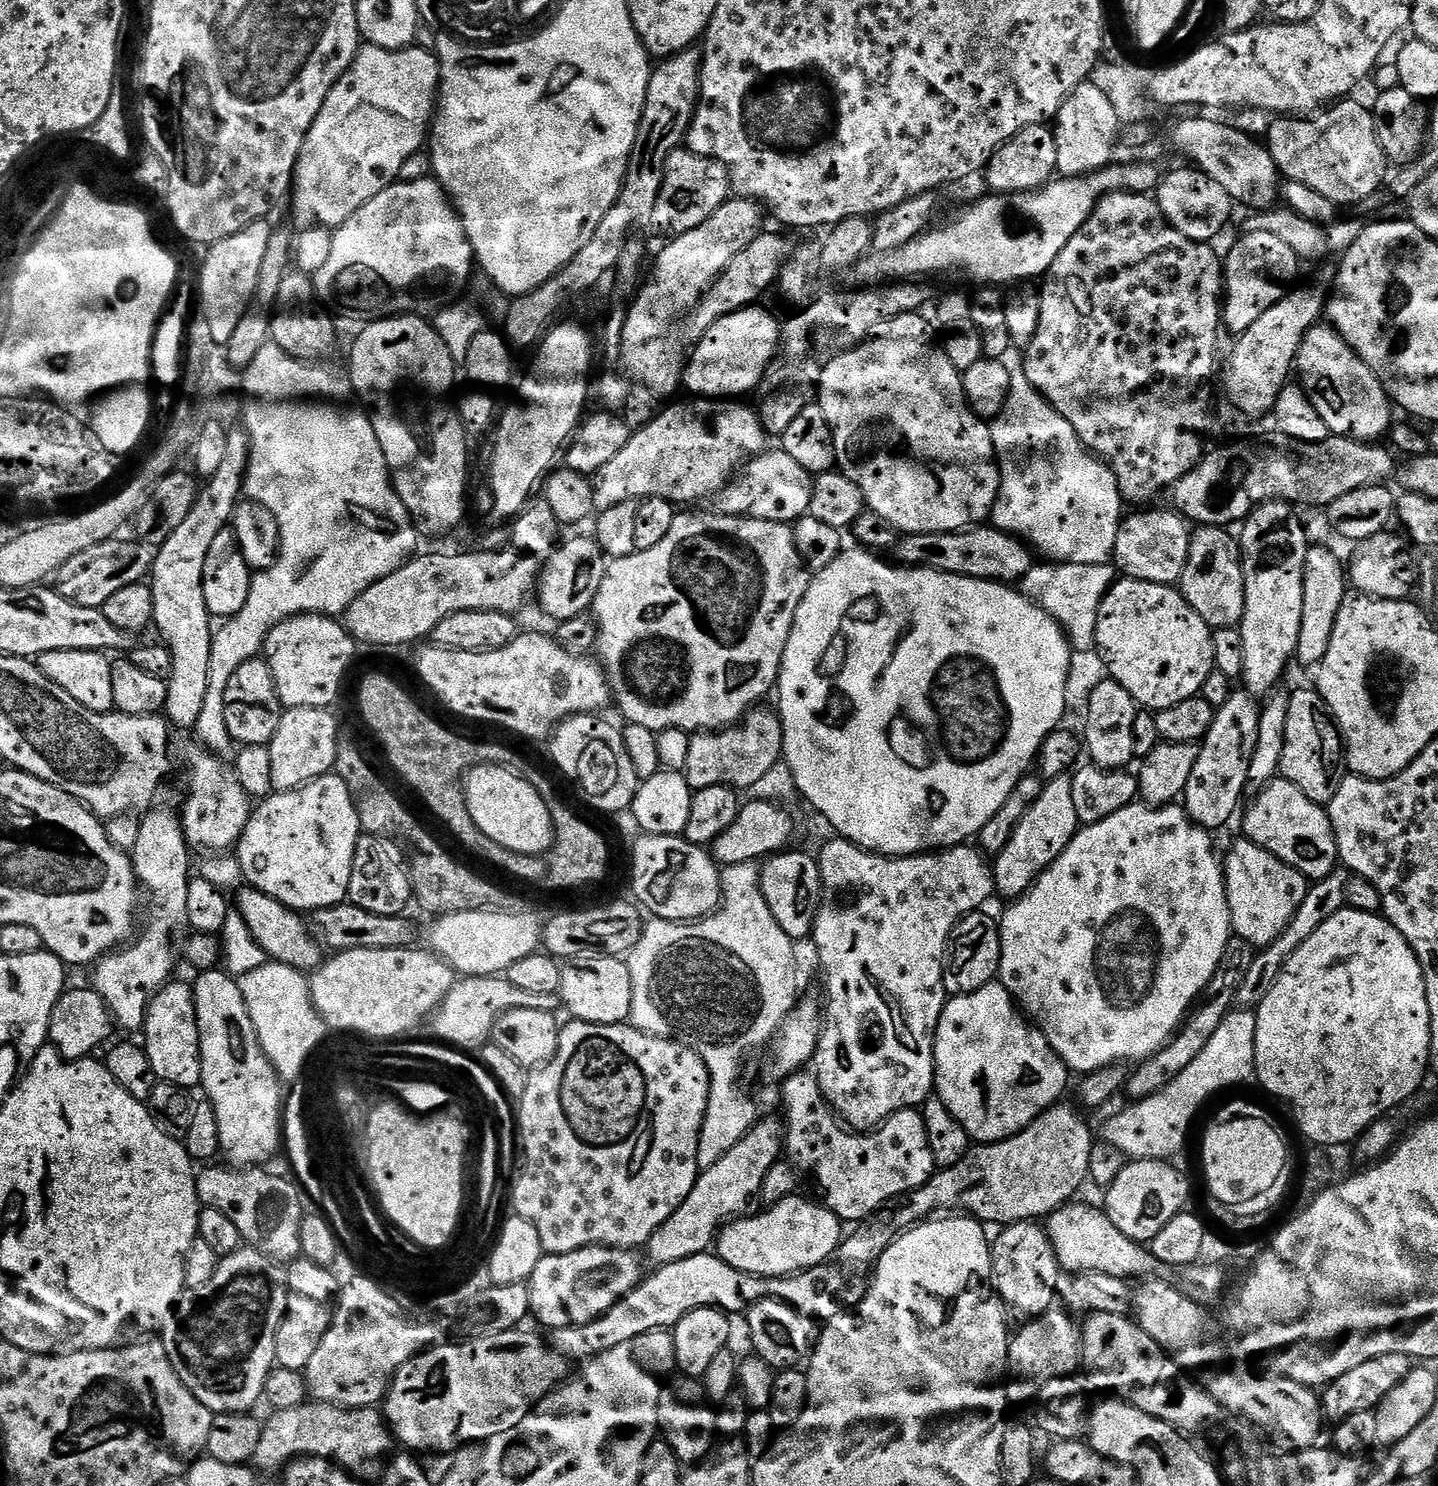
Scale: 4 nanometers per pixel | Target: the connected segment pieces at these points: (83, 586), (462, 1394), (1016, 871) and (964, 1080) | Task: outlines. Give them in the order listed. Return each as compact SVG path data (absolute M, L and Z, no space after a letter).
M124 539L107 540L98 546L90 546L90 550L82 550L82 554L74 554L54 577L60 596L78 606L103 609L106 598L111 598L117 590L141 583L152 571L153 545Z
M513 1330L511 1332L503 1332L502 1334L490 1334L489 1336L473 1336L471 1338L461 1339L460 1344L444 1344L441 1348L437 1346L429 1347L420 1353L419 1356L412 1360L407 1360L405 1364L396 1370L391 1384L388 1386L388 1395L382 1401L382 1411L384 1418L388 1422L388 1427L392 1430L392 1435L397 1441L400 1440L405 1444L405 1449L411 1450L413 1453L420 1452L449 1452L455 1453L457 1450L483 1441L494 1438L494 1434L506 1434L506 1430L514 1430L514 1426L518 1426L518 1422L522 1422L522 1418L526 1418L532 1409L536 1407L540 1401L547 1398L551 1392L555 1392L557 1387L569 1379L570 1361L561 1354L555 1352L549 1346L549 1343L540 1336L535 1336L532 1332L524 1332L525 1330Z
M1059 776L1047 781L1042 794L1038 794L1038 802L1030 806L1022 822L1018 822L1010 842L1006 842L1006 850L1002 850L994 858L996 892L1004 895L1008 902L1020 899L1036 883L1036 879L1060 857L1062 850L1070 846L1081 827L1074 807L1072 776Z
M993 982L974 990L974 994L953 996L944 1005L944 1013L936 1027L936 1082L935 1095L966 1126L973 1141L994 1144L997 1140L1009 1140L1023 1128L1030 1126L1048 1108L1061 1099L1070 1077L1069 1068L1046 1042L1037 1025L1022 1015L1012 995L1003 984Z

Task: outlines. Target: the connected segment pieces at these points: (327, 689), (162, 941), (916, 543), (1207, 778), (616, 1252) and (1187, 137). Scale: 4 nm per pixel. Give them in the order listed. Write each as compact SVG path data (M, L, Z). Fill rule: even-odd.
M319 614L289 616L280 624L275 624L264 642L263 655L274 674L274 684L278 686L281 705L289 708L327 708L340 696L340 687L344 684L344 675L352 668L352 659L356 656L357 641L352 639L347 627L339 619Z
M153 807L143 815L138 830L138 843L130 854L139 887L148 891L148 905L145 908L143 905L138 935L127 946L96 961L96 973L90 981L91 987L106 1002L115 1027L136 1033L143 1029L148 1004L153 996L173 979L176 956L178 960L176 935L188 928L186 890L193 871L188 861L190 845L184 837L181 813L177 809L175 812L172 808L160 807Z
M977 526L962 532L913 536L904 534L897 539L894 549L895 563L905 568L929 568L935 572L958 574L1009 586L1015 585L1031 570L1034 565L1032 556L1033 549L1025 541L995 526Z
M1233 690L1230 698L1226 698L1226 706L1216 709L1216 717L1199 745L1200 753L1194 770L1190 770L1190 782L1186 782L1182 807L1200 828L1217 830L1223 824L1232 820L1240 799L1244 796L1244 788L1249 787L1248 775L1250 774L1250 758L1254 758L1254 746L1258 746L1258 722L1262 708L1257 697L1251 696L1247 690Z
M583 1248L570 1254L541 1256L530 1281L531 1315L537 1316L548 1330L594 1322L594 1318L606 1314L614 1302L630 1294L630 1290L634 1290L640 1283L642 1271L640 1272L640 1260L636 1256L639 1255L627 1248Z
M1192 116L1189 120L1180 120L1172 128L1172 140L1189 156L1191 163L1200 171L1205 172L1237 205L1245 204L1248 208L1268 208L1275 200L1279 201L1282 196L1282 177L1274 158L1269 154L1267 147L1260 144L1252 136L1231 128L1228 124L1219 124L1216 120L1203 120L1200 116Z

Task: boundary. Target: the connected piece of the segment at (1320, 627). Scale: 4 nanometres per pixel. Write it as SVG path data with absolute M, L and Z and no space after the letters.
M1309 547L1302 574L1302 630L1298 634L1297 661L1316 666L1323 660L1326 650L1330 650L1330 634L1334 634L1338 610L1342 610L1342 602L1349 591L1346 564L1325 548Z

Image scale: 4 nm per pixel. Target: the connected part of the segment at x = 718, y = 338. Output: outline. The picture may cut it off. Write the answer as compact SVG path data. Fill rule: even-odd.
M755 304L719 319L699 339L699 345L685 367L684 386L691 395L732 400L759 387L782 346L781 321L760 307Z

